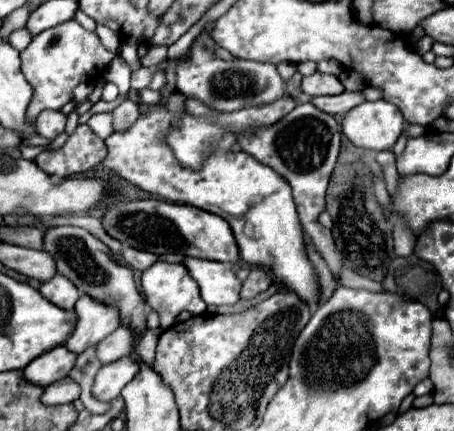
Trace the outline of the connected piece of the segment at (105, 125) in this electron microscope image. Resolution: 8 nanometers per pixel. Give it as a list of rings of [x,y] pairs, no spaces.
[[[97,113],[91,116],[87,125],[99,138],[105,140],[114,132],[112,121],[111,113]]]

